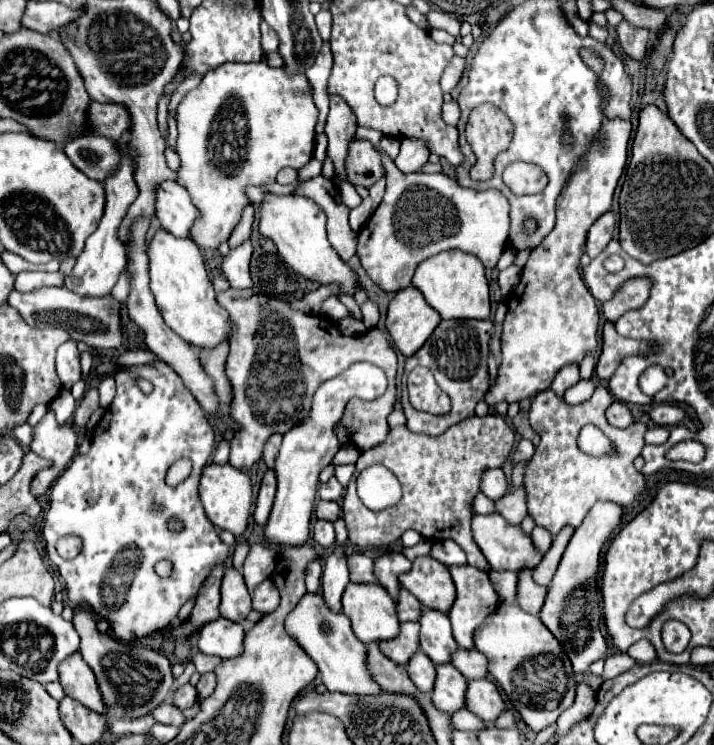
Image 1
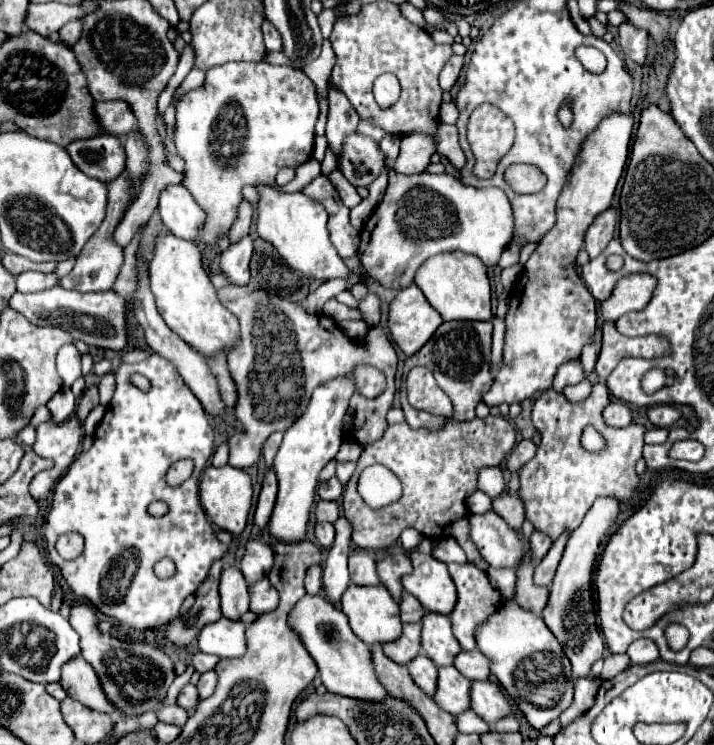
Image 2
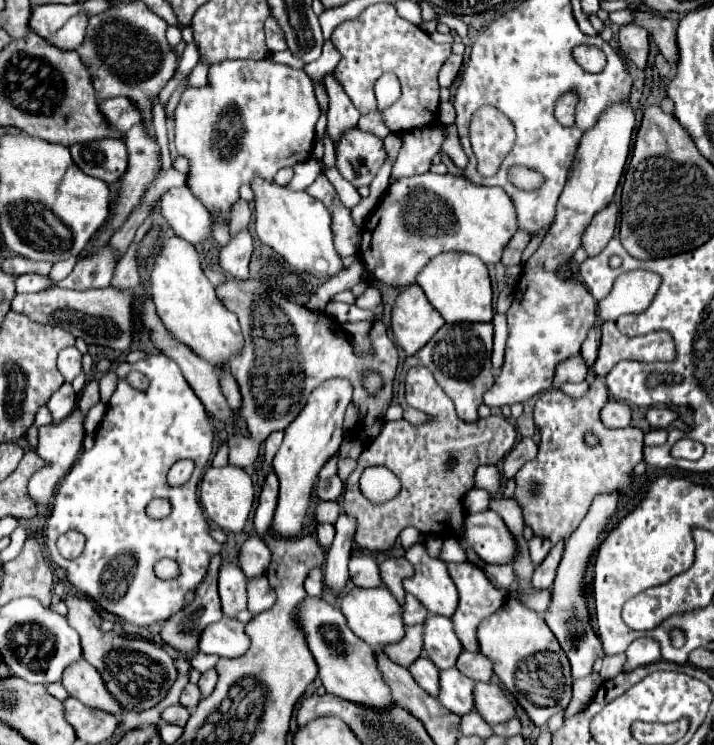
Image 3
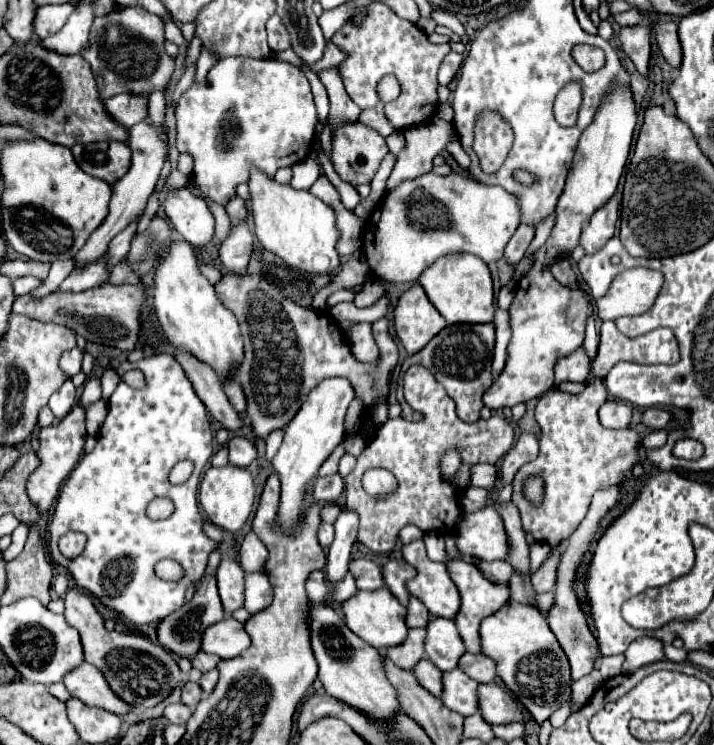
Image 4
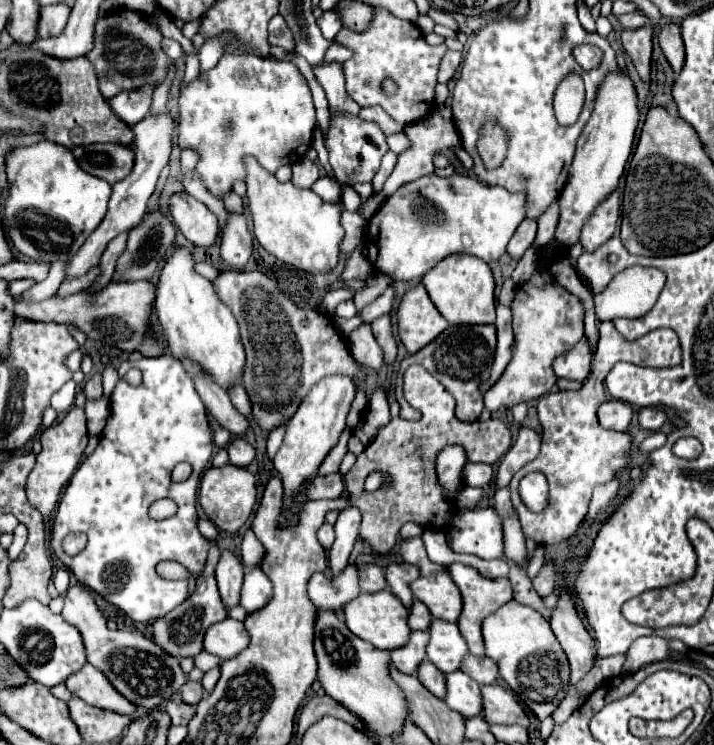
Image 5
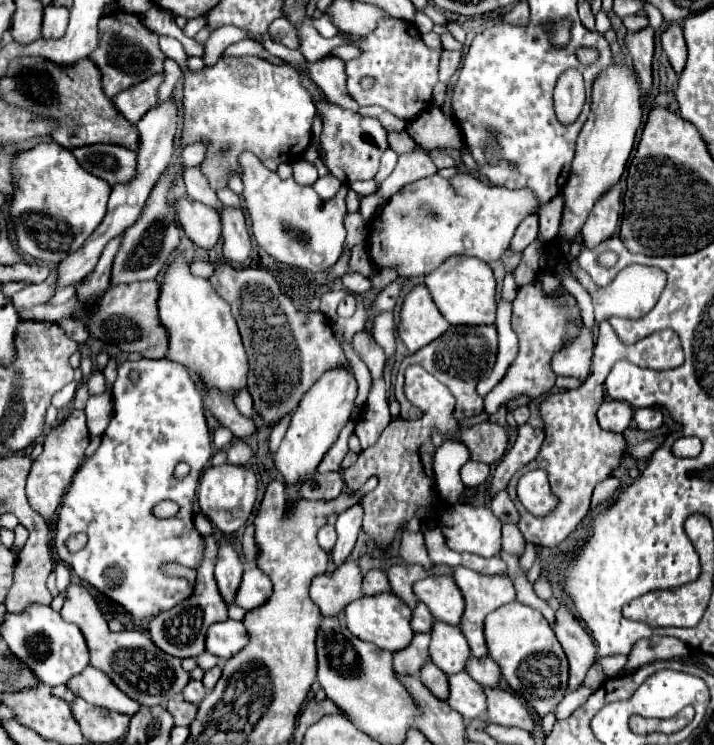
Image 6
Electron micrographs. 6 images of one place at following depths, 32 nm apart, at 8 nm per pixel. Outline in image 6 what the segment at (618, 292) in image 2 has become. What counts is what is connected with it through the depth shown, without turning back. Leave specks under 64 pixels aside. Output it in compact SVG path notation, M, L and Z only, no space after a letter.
M572 258L568 262L568 270L570 274L574 274L574 278L591 292L592 304L594 304L594 322L600 324L604 320L608 320L610 316L622 316L622 318L640 318L644 314L648 314L654 306L656 306L656 300L660 298L662 290L664 290L664 284L666 284L666 276L664 276L664 270L660 268L652 268L652 266L640 266L640 264L632 264L628 268L624 268L618 278L606 287L597 287L594 284L589 274L580 270L578 266L578 260Z

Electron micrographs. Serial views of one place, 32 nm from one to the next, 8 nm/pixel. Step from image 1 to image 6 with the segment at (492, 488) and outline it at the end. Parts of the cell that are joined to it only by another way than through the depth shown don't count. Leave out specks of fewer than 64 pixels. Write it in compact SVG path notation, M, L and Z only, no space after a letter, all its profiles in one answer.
M470 460L468 464L464 464L464 468L460 468L460 478L464 482L464 486L480 486L488 480L490 476L490 466L488 464L482 464L482 462L474 462Z

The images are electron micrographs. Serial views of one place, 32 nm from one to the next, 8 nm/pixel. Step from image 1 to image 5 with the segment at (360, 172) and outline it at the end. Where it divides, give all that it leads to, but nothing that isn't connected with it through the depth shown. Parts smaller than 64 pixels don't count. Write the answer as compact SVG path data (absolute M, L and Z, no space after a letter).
M330 110L330 124L324 136L324 146L328 150L328 162L332 166L332 172L342 184L370 182L380 168L380 158L388 150L386 136L376 122L362 120L360 116L332 112L332 110Z

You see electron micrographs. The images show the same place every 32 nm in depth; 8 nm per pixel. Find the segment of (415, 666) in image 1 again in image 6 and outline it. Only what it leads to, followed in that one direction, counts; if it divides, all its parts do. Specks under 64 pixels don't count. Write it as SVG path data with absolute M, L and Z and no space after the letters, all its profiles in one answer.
M428 662L428 664L420 670L420 680L422 680L422 684L424 684L438 700L446 700L446 698L448 698L448 676L444 676L444 672L440 672L440 668L436 668L436 664Z

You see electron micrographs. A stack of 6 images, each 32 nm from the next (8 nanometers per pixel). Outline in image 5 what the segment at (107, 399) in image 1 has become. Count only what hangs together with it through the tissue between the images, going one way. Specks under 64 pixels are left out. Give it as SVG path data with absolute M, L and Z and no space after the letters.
M108 364L104 368L102 376L104 376L104 396L110 396L114 386L116 386L116 382L118 382L118 372L116 372L116 368L112 364Z

